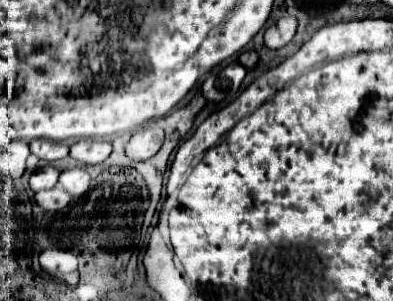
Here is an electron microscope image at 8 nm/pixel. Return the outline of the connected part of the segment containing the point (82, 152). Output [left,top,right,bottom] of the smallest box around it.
[69,139,111,165]

